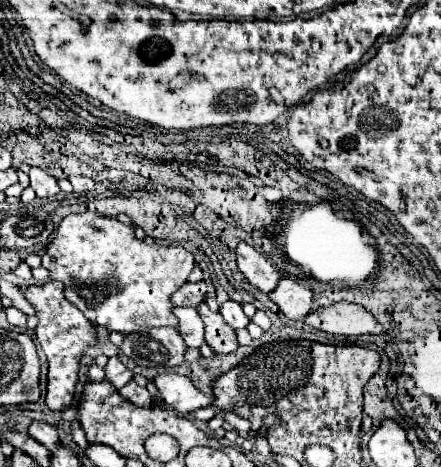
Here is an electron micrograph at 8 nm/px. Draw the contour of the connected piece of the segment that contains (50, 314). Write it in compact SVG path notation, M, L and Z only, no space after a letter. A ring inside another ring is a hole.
M47 281L43 285L31 285L25 291L25 297L35 307L39 325L35 329L35 341L41 345L43 353L49 359L49 385L47 385L47 405L53 411L63 411L71 405L73 383L77 383L79 357L81 353L95 343L95 327L91 321L83 319L83 313L65 299L63 283Z

